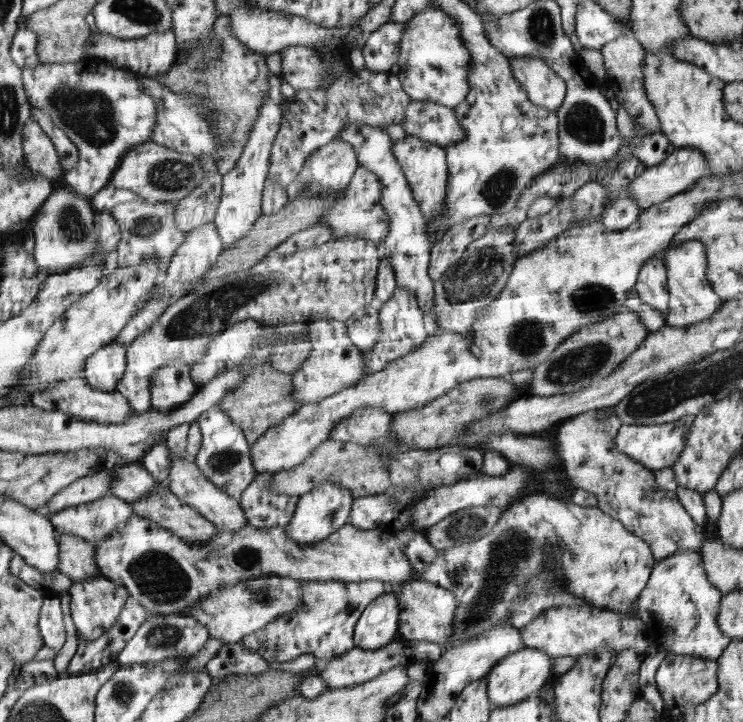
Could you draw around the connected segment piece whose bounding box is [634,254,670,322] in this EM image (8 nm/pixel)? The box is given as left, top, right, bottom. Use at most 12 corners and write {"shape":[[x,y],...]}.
{"shape":[[662,254],[641,268],[634,290],[668,318],[669,288]]}

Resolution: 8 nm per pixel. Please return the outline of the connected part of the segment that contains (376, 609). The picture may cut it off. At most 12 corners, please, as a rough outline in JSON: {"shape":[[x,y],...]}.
{"shape":[[386,593],[357,620],[358,648],[376,651],[396,640],[400,601]]}

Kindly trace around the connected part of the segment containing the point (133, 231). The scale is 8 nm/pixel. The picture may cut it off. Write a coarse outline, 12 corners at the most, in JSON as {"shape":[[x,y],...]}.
{"shape":[[136,198],[109,212],[120,267],[156,257],[160,279],[184,242],[175,208]]}

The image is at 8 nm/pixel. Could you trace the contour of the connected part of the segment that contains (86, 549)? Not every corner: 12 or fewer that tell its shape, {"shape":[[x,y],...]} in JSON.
{"shape":[[57,534],[59,571],[72,582],[102,576],[95,546]]}

